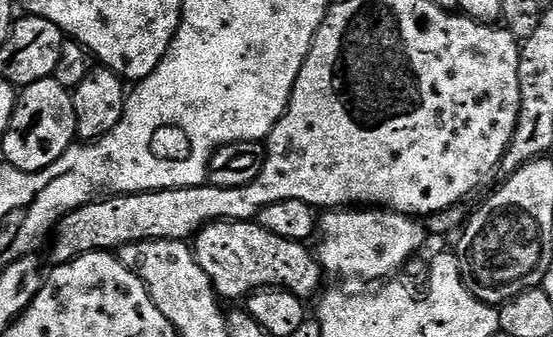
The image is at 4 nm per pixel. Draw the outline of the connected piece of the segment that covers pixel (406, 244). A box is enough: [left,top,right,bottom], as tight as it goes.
[316,207,428,282]

